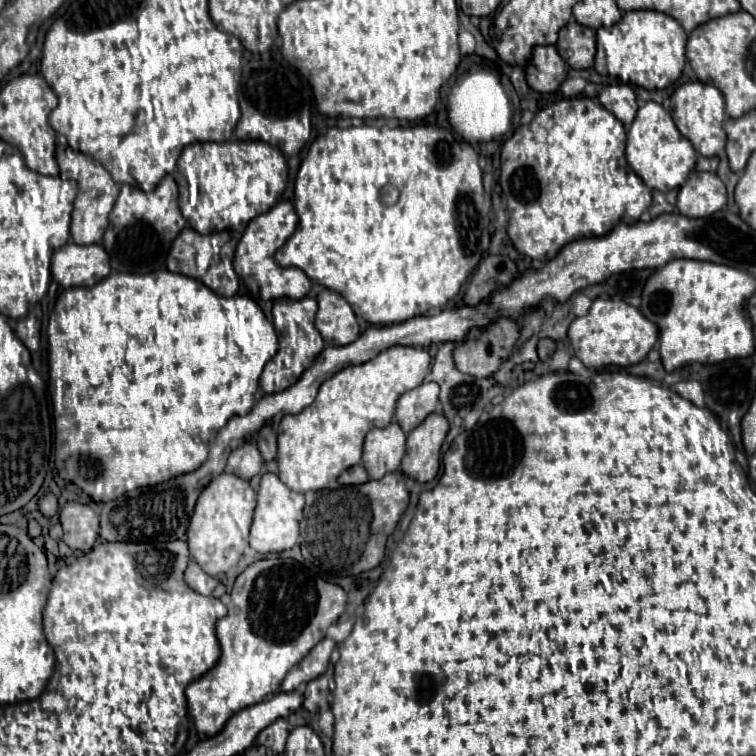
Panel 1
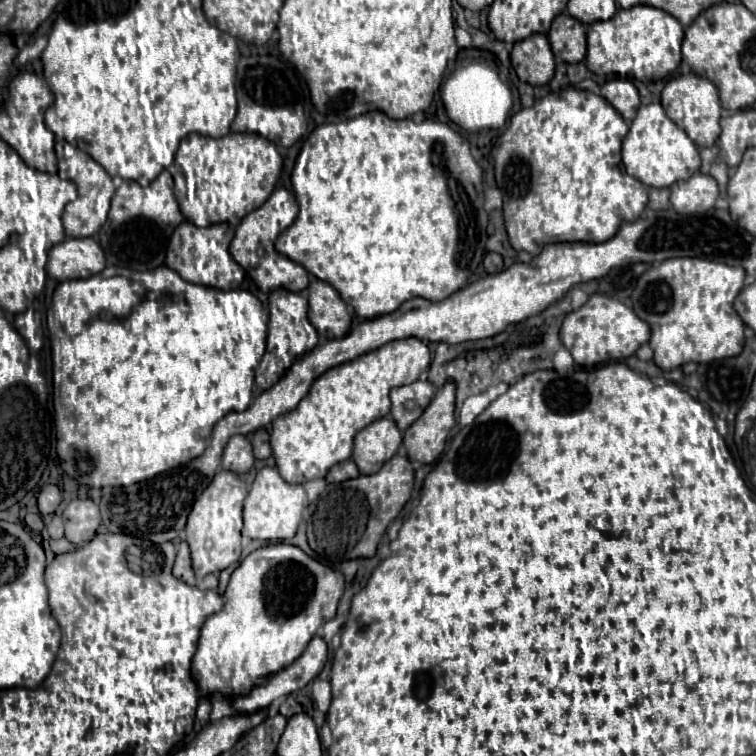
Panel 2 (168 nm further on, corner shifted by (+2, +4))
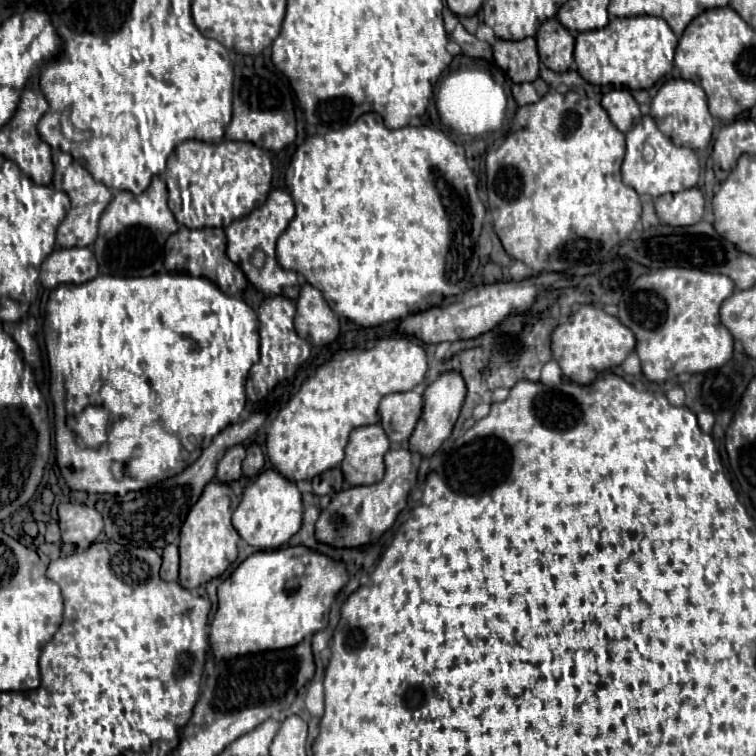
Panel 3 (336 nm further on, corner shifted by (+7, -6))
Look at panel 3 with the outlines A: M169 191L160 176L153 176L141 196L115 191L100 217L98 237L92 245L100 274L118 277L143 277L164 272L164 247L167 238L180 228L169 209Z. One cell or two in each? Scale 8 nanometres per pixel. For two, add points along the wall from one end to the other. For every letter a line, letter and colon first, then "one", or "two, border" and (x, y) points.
A: one

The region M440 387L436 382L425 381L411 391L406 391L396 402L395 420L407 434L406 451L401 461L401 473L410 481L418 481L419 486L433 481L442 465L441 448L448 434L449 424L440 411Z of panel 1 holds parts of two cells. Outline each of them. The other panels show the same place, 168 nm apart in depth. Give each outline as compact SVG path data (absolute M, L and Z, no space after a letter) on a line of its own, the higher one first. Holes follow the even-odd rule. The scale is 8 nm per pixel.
M425 381L399 397L394 419L405 434L410 434L428 415L440 411L439 393L440 387L436 382Z
M441 411L428 415L416 429L407 434L406 451L401 461L401 473L404 473L410 481L418 481L419 486L433 481L436 477L440 466L442 465L441 448L445 437L448 434L449 424Z

